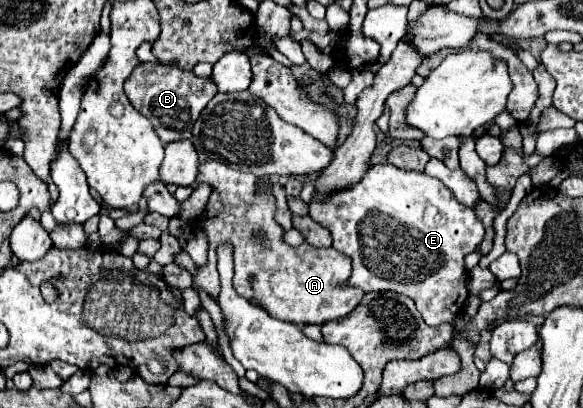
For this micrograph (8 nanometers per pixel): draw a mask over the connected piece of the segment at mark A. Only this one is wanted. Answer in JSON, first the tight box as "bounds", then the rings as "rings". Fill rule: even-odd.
{"bounds":[176,161,364,325],"rings":[[[202,161],[200,179],[196,183],[212,185],[208,207],[200,219],[210,241],[208,263],[204,267],[198,267],[184,251],[176,257],[176,263],[194,275],[194,289],[202,287],[208,295],[214,297],[220,293],[216,271],[216,247],[224,241],[232,241],[236,291],[240,291],[240,295],[244,295],[246,299],[258,303],[272,317],[296,325],[322,325],[352,313],[362,301],[364,291],[346,283],[352,271],[352,261],[348,259],[348,255],[332,247],[316,249],[308,243],[302,243],[300,247],[286,245],[282,241],[284,229],[274,219],[274,197],[268,191],[256,193],[256,181],[258,177],[224,167],[224,163]]]}

